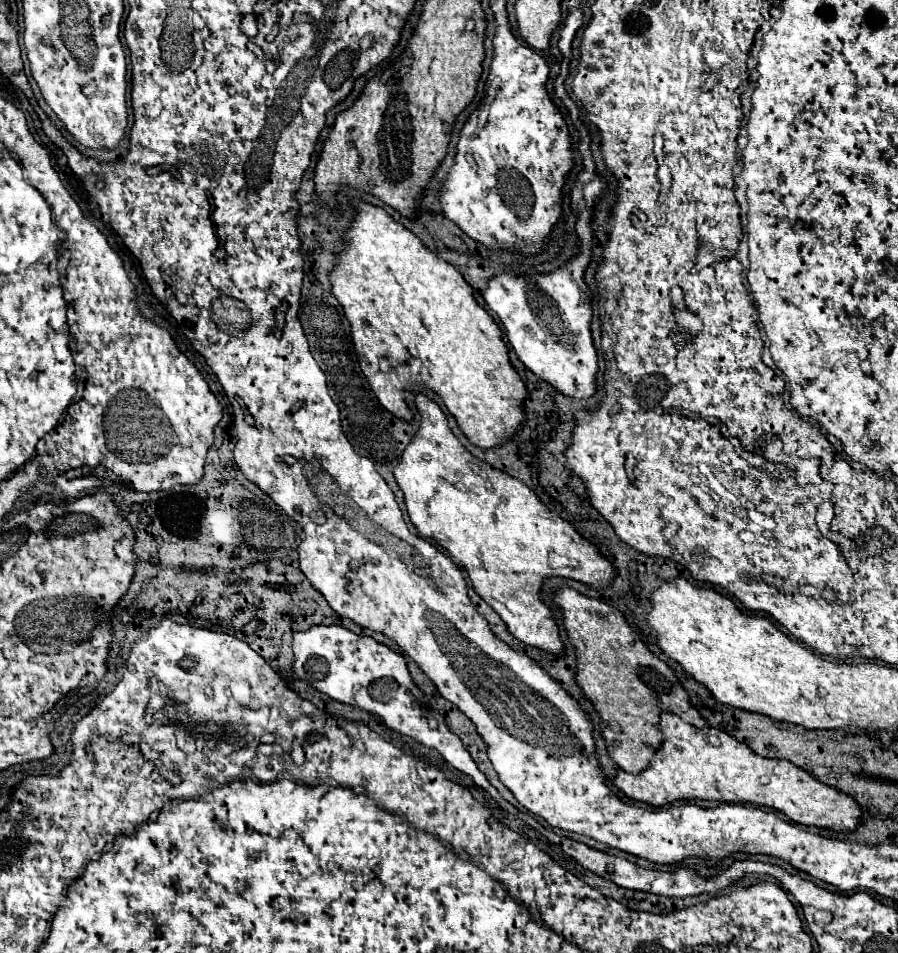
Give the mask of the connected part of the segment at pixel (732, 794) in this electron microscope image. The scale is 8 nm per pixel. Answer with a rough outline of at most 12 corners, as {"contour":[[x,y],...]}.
{"contour":[[660,715],[662,745],[632,801],[756,803],[852,831],[860,807],[790,761]]}

